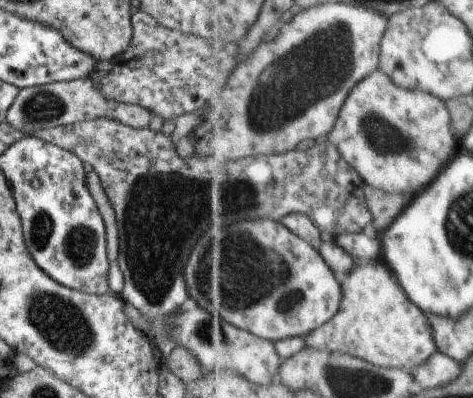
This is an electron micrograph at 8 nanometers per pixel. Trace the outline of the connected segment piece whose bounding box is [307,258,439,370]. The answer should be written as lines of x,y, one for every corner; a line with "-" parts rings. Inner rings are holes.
383,258
375,262
356,265
343,282
343,306
339,313
326,325
312,331
307,338
310,347
337,353
352,353
375,365
386,368
412,370
439,352
431,320
414,302
401,283
396,282
391,266

